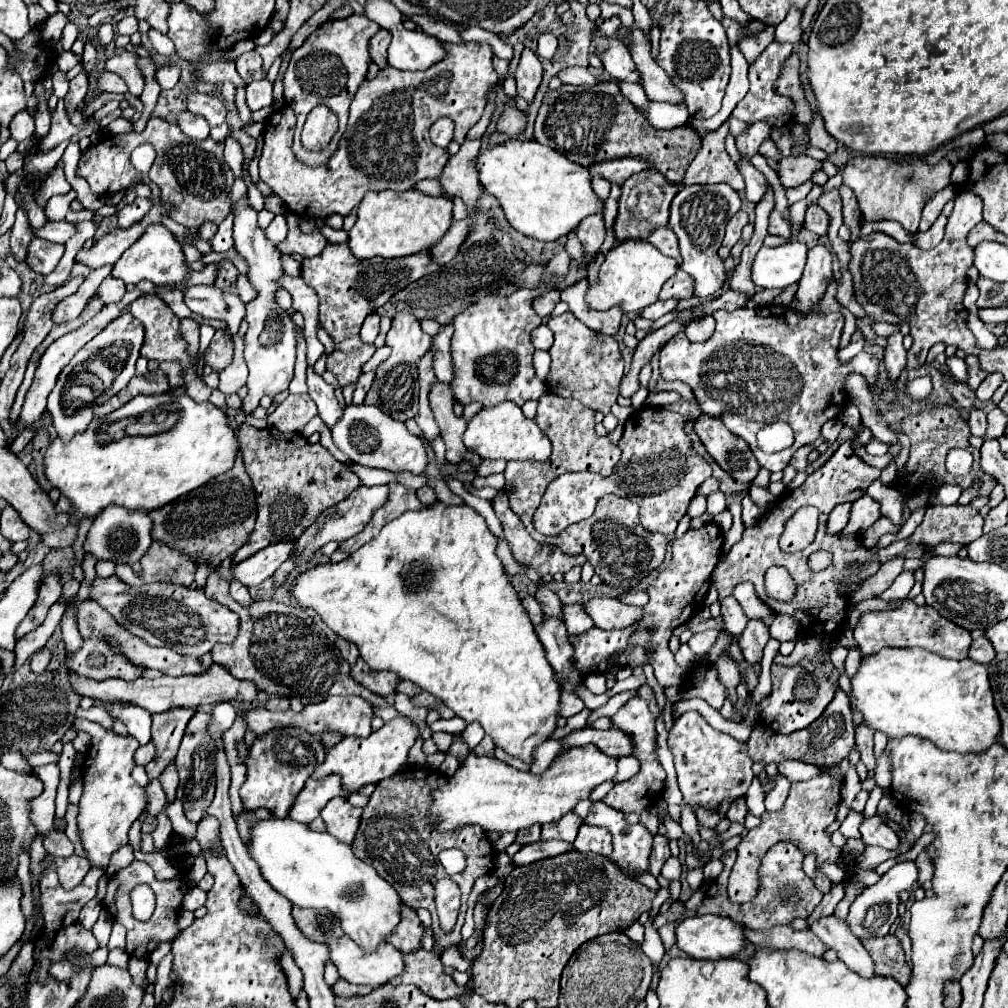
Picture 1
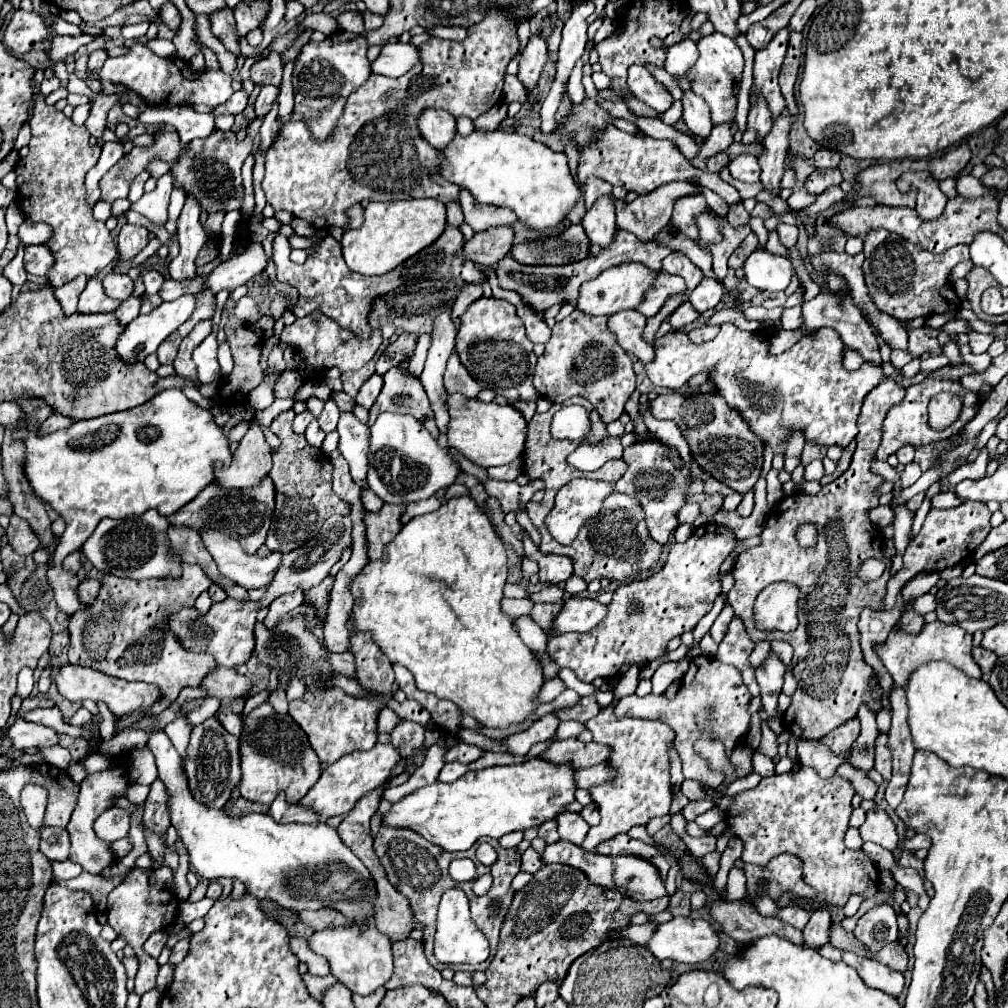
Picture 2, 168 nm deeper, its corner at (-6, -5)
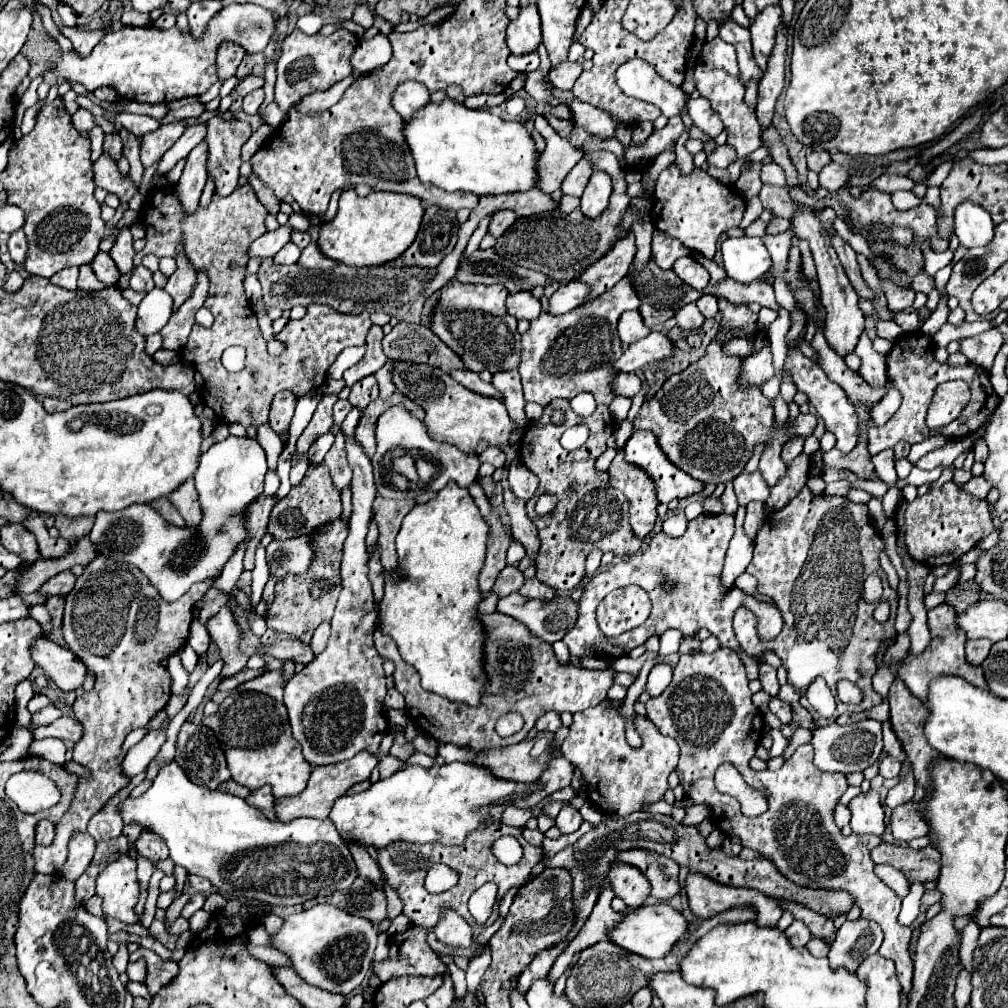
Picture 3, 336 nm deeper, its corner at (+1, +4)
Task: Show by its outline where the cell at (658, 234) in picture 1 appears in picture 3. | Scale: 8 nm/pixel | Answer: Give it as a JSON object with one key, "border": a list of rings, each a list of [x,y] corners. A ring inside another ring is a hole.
{"border":[[[684,256],[684,258],[678,258],[676,262],[674,262],[674,268],[672,268],[676,274],[678,274],[678,278],[682,278],[686,284],[690,284],[692,288],[696,288],[696,290],[702,290],[702,288],[706,288],[706,284],[708,284],[708,272],[702,268],[702,264],[698,264],[694,258],[690,258],[690,256]]]}

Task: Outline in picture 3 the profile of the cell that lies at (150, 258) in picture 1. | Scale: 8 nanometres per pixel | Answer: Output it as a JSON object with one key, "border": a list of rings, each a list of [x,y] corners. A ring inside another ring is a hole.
{"border":[[[196,124],[196,126],[186,128],[186,132],[184,132],[184,134],[174,142],[174,146],[162,156],[162,160],[160,160],[158,166],[156,166],[156,172],[168,174],[180,158],[186,158],[188,152],[202,142],[204,136],[206,136],[206,124]]]}

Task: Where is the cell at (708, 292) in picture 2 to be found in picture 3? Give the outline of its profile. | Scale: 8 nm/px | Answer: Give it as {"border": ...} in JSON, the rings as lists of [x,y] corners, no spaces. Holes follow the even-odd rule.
{"border":[[[712,294],[700,296],[700,300],[696,300],[696,306],[704,314],[704,318],[712,318],[718,312],[718,302],[716,302],[716,298]]]}

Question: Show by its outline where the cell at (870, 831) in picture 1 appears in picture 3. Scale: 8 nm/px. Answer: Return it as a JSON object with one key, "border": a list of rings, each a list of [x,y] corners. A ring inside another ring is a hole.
{"border":[[[876,790],[858,794],[848,804],[848,808],[852,810],[850,826],[854,834],[874,834],[874,836],[884,834],[884,810]]]}

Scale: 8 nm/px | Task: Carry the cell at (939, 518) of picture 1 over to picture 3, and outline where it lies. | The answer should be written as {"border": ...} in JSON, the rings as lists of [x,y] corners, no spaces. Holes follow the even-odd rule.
{"border":[[[946,482],[942,488],[930,490],[908,504],[906,510],[906,546],[910,558],[930,568],[942,564],[954,564],[964,552],[974,548],[996,526],[992,524],[986,502],[962,492],[954,482]]]}

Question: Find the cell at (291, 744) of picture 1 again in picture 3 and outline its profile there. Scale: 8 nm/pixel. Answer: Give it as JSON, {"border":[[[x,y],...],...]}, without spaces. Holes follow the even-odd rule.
{"border":[[[236,692],[220,704],[218,714],[202,718],[202,724],[214,730],[220,746],[224,748],[234,782],[250,790],[272,784],[276,798],[294,796],[306,788],[312,766],[306,764],[298,742],[292,738],[286,706],[282,702],[260,692]]]}

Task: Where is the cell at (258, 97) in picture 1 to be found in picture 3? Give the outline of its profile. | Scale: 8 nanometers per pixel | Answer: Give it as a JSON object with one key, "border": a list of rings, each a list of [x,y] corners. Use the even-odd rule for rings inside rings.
{"border":[[[262,88],[250,92],[248,96],[244,96],[244,104],[242,104],[244,112],[246,114],[256,114],[258,108],[260,108],[260,104],[262,104],[262,100],[264,100],[264,90]]]}

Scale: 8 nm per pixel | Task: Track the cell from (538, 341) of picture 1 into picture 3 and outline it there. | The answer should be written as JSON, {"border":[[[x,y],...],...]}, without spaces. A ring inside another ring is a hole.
{"border":[[[530,292],[510,294],[506,300],[508,314],[516,320],[536,320],[540,316],[540,302]]]}

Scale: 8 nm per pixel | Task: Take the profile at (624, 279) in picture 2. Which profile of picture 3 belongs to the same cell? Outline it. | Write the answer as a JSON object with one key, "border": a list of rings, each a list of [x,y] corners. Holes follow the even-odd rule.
{"border":[[[572,280],[570,284],[564,284],[562,288],[558,288],[552,294],[548,312],[552,312],[552,314],[566,314],[566,312],[582,306],[586,296],[588,296],[588,292],[590,292],[590,288],[586,288],[586,284],[582,284],[580,280]]]}

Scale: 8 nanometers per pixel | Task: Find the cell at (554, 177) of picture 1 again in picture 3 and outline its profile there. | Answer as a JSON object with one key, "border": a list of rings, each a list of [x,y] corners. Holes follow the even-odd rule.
{"border":[[[418,82],[400,84],[392,98],[394,108],[406,120],[406,140],[412,150],[412,156],[416,158],[418,178],[422,182],[432,182],[448,192],[462,190],[462,192],[472,192],[478,196],[482,196],[482,194],[512,194],[512,192],[526,192],[526,190],[538,188],[536,164],[538,164],[540,156],[536,154],[536,142],[532,140],[532,136],[526,132],[526,128],[520,122],[506,122],[486,110],[470,110],[464,104],[458,104],[450,98],[440,104],[434,104],[434,102],[428,104],[428,102],[430,102],[430,92],[424,84],[418,84]]]}

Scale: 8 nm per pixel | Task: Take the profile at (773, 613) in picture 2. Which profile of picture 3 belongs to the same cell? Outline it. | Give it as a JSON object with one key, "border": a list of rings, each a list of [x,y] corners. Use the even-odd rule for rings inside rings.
{"border":[[[700,514],[698,518],[694,518],[692,522],[688,522],[688,530],[684,536],[680,538],[672,538],[664,532],[658,532],[652,540],[650,540],[650,546],[646,548],[644,554],[634,554],[630,556],[628,560],[620,560],[616,562],[614,566],[608,566],[606,570],[598,572],[596,576],[590,578],[590,582],[586,584],[584,588],[584,596],[580,598],[580,610],[578,610],[578,622],[576,626],[562,638],[562,642],[568,646],[570,654],[572,656],[594,656],[594,658],[620,658],[620,656],[626,656],[632,648],[636,646],[642,646],[646,642],[648,636],[652,634],[662,634],[664,630],[668,628],[678,628],[682,634],[696,634],[700,628],[706,628],[710,630],[718,640],[720,640],[720,646],[726,646],[726,648],[732,648],[738,652],[738,656],[742,658],[744,666],[746,666],[746,674],[748,674],[748,680],[754,680],[758,678],[758,662],[748,656],[736,636],[734,636],[734,630],[732,630],[732,616],[734,616],[734,610],[738,606],[742,606],[750,610],[757,618],[758,625],[757,631],[762,640],[772,640],[780,634],[782,630],[782,614],[778,610],[778,606],[769,605],[763,602],[758,601],[751,595],[747,595],[742,590],[736,590],[736,588],[722,588],[720,586],[720,572],[722,572],[722,564],[724,564],[724,554],[726,554],[726,548],[728,548],[728,542],[734,534],[734,516],[728,516],[728,514],[718,514],[718,516],[710,516],[710,514]],[[630,584],[638,584],[640,588],[644,588],[652,600],[652,612],[648,616],[648,620],[636,628],[636,630],[630,630],[630,632],[624,632],[622,636],[604,636],[602,632],[592,632],[594,628],[598,630],[598,624],[596,624],[596,608],[598,604],[604,600],[606,594],[610,594],[612,590],[616,590],[618,586],[630,586]]]}

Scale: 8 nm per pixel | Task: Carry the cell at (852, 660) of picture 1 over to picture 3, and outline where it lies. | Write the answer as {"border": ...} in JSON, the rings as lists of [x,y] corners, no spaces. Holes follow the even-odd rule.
{"border":[[[866,718],[850,726],[832,724],[830,738],[826,738],[826,728],[814,730],[814,736],[810,742],[814,748],[814,766],[822,772],[842,772],[842,774],[864,772],[868,766],[872,766],[878,760],[882,752],[882,728],[880,726],[882,724],[872,718]]]}

